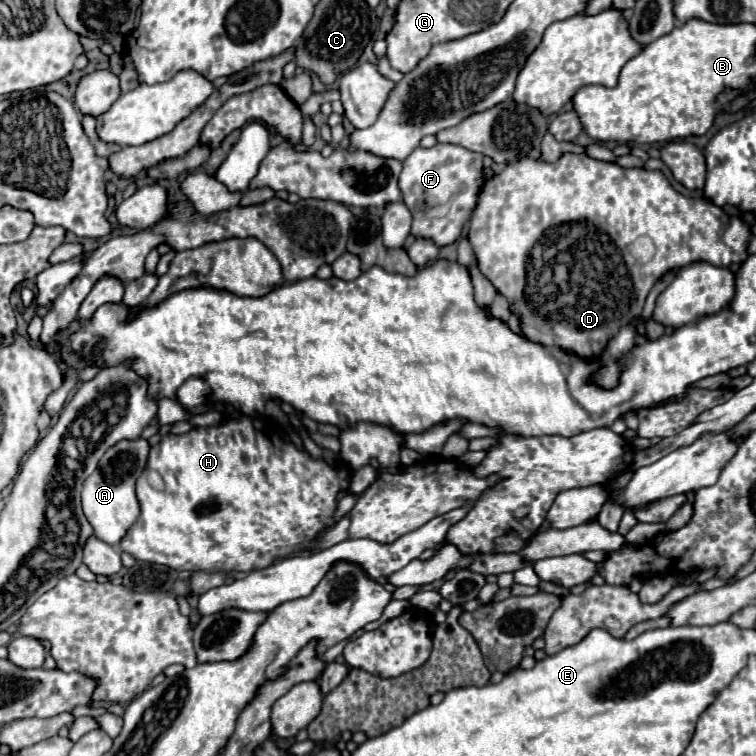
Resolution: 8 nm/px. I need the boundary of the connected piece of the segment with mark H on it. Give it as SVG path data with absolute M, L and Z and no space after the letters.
M240 416L238 420L224 420L218 426L210 428L192 428L188 434L176 436L176 434L166 434L160 444L152 446L150 458L146 464L146 470L156 470L162 480L164 480L164 490L154 490L148 480L146 472L138 478L136 484L136 496L140 500L140 518L128 528L124 540L120 540L118 548L122 552L132 554L136 560L142 562L152 562L152 564L164 564L174 570L206 570L206 572L248 572L248 570L260 570L266 568L274 562L274 558L286 558L292 552L308 550L318 534L326 530L326 526L332 526L332 514L336 510L336 494L340 490L350 488L350 470L348 466L328 466L324 460L314 460L306 450L298 450L294 444L286 442L282 434L274 428L274 424L260 420L260 418L250 418L250 416Z

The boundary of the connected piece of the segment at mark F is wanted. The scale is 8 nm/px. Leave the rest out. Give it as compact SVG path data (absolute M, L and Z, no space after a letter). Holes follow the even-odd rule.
M436 144L428 150L416 148L404 160L404 168L398 180L404 204L410 208L414 216L412 234L418 238L428 238L440 248L454 244L460 238L462 226L468 222L478 202L482 184L484 184L484 170L482 170L482 156L478 152L470 152L454 144ZM438 208L446 208L446 214L442 212L442 218L434 212Z

